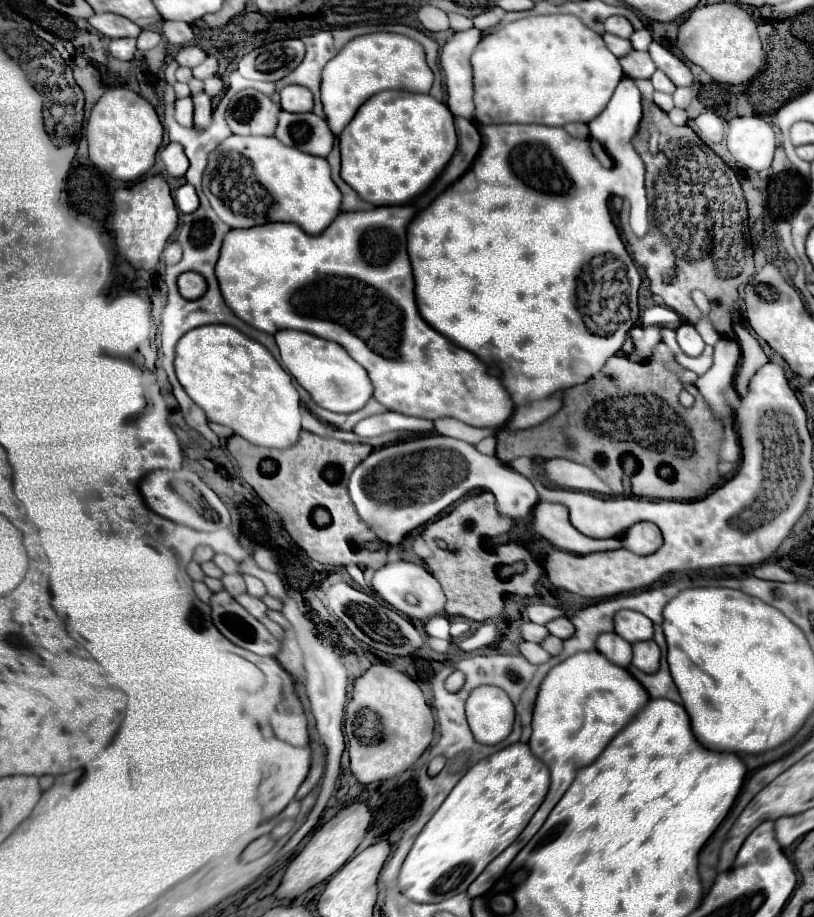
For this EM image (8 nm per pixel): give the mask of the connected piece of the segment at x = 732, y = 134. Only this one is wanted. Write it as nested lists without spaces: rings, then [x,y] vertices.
[[[741,116],[729,120],[729,132],[727,132],[727,148],[735,156],[739,168],[751,168],[755,172],[767,170],[773,162],[775,152],[775,130],[773,126],[763,120],[761,116]]]

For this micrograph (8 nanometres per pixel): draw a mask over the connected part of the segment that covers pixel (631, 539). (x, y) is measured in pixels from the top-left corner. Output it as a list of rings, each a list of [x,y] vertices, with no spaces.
[[[637,522],[637,526],[631,526],[629,534],[623,536],[625,548],[633,550],[635,554],[653,554],[661,548],[663,536],[657,524],[653,522]]]

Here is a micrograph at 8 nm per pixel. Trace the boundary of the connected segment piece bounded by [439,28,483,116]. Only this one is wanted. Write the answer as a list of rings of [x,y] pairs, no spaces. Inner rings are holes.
[[[477,28],[455,32],[441,50],[441,66],[445,82],[449,82],[447,106],[457,116],[457,110],[475,110],[473,106],[473,72],[471,54],[481,42],[483,34]]]

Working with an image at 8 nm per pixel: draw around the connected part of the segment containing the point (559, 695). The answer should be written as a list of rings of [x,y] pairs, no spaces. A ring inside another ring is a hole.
[[[577,652],[561,664],[553,666],[545,680],[541,682],[535,710],[533,710],[533,734],[529,746],[537,758],[541,758],[551,770],[551,788],[531,818],[529,826],[521,832],[521,838],[513,842],[503,854],[499,854],[491,864],[511,864],[519,850],[537,834],[537,830],[547,820],[549,812],[567,792],[581,766],[589,766],[605,750],[605,746],[621,732],[637,712],[641,712],[649,702],[647,690],[635,680],[625,668],[613,666],[601,652]]]

